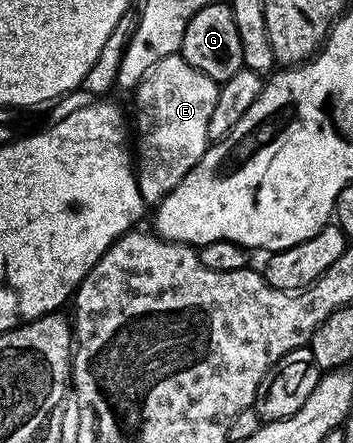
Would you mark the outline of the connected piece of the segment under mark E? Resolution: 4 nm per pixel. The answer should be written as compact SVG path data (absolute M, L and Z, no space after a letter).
M182 53L170 54L165 56L165 60L157 60L157 64L153 64L149 68L149 72L144 78L138 79L135 90L135 126L133 122L133 130L139 133L139 143L133 146L133 154L137 161L134 163L135 178L139 182L139 191L143 197L144 203L158 204L162 198L169 196L169 192L173 192L173 188L177 188L177 184L181 184L181 180L186 174L192 170L197 164L197 160L201 160L201 156L206 152L209 145L209 116L213 116L213 104L217 104L217 96L219 95L220 83L214 82L209 76L205 76L205 72L197 72L197 68L193 68L193 64L185 61Z

